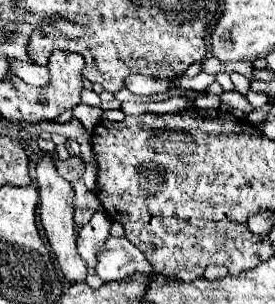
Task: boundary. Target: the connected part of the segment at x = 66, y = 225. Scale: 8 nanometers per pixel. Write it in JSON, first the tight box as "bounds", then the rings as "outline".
{"bounds":[35,155,87,283],"outline":[[[39,155],[37,159],[37,165],[35,165],[35,179],[37,179],[37,185],[39,185],[39,211],[41,211],[41,225],[45,229],[45,235],[49,239],[49,245],[51,245],[51,251],[65,275],[65,279],[69,283],[77,283],[77,281],[85,281],[87,277],[87,263],[81,259],[81,255],[77,253],[77,247],[75,247],[75,221],[73,221],[73,211],[75,211],[75,205],[73,205],[73,187],[71,183],[67,183],[55,169],[55,163],[49,155]]]}

